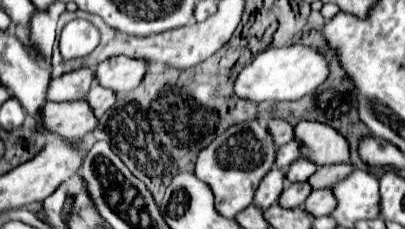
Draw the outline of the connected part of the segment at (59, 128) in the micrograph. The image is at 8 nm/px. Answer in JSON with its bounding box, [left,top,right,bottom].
[38,100,96,138]

